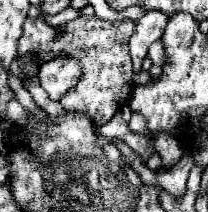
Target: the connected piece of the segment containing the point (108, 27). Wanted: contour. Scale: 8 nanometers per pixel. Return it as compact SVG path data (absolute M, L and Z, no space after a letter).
M78 16L72 22L66 22L62 26L52 26L44 22L44 18L28 18L22 26L22 38L18 44L18 54L36 50L40 54L40 60L54 60L58 56L70 56L76 62L80 62L82 76L78 84L68 90L60 104L78 114L90 114L94 122L104 124L108 122L118 108L128 104L130 92L134 88L132 82L132 60L128 52L128 40L136 28L134 20L126 22L108 22L98 16Z

